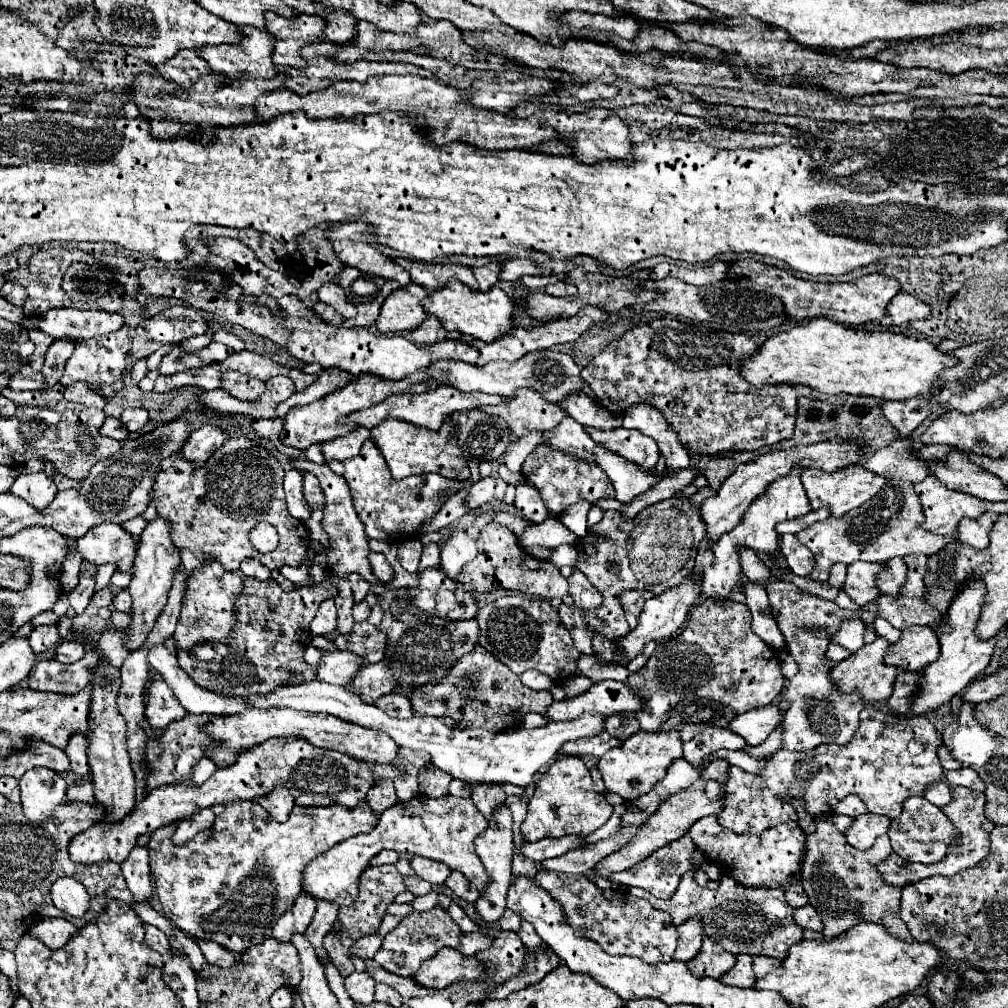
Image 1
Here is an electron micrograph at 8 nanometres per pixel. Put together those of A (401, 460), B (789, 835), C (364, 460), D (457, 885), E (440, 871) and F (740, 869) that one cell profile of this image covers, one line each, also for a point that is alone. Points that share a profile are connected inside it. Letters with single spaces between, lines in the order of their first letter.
A
B F
C
D
E

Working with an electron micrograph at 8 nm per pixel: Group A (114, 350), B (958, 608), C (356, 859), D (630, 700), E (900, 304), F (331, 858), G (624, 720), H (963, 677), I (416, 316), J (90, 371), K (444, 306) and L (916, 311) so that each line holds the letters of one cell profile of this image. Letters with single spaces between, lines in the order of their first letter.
A J
B H
C F
D
E L
G
I
K

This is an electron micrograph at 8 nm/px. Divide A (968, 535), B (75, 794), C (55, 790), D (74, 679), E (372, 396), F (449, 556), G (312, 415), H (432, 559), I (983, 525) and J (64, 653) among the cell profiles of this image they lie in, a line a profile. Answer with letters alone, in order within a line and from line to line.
A I
B
C
D
E G
F
H
J

